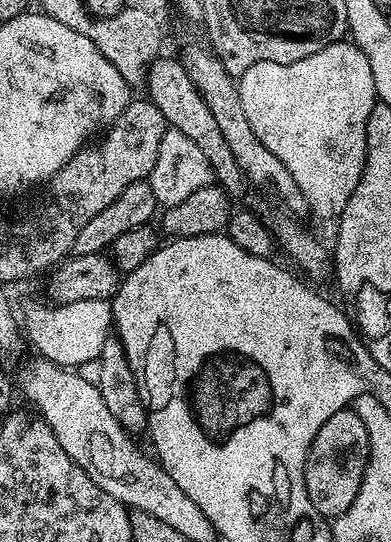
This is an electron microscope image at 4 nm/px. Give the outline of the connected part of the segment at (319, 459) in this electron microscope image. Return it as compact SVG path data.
M353 409L332 413L332 417L320 425L308 449L304 481L312 505L316 505L323 517L343 515L348 505L356 501L356 493L360 493L360 481L369 460L368 429L364 429L364 421L356 417Z

